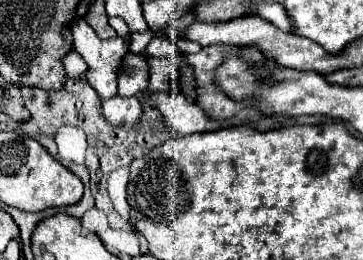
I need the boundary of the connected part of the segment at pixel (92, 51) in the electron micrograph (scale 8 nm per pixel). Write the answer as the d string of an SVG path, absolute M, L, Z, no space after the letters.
M79 19L77 23L71 25L71 33L73 33L73 43L75 43L77 53L79 53L79 55L85 59L85 63L89 65L87 81L89 81L89 83L93 85L93 89L99 93L101 101L117 95L117 69L119 69L119 65L121 65L121 59L123 59L125 53L129 51L127 45L125 45L125 41L123 41L121 37L113 37L113 39L107 39L107 41L99 39L83 19Z

